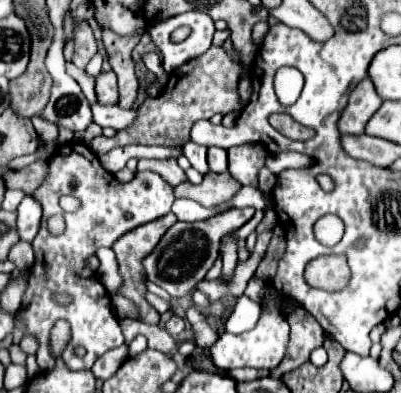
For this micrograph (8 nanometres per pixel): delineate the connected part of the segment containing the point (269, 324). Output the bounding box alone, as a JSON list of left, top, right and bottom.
[211,308,289,370]

